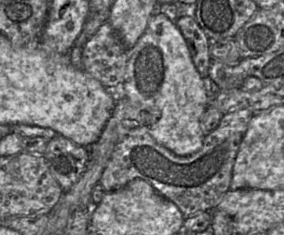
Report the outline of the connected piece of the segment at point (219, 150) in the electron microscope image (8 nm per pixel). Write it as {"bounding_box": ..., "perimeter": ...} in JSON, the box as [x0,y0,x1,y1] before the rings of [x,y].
{"bounding_box":[99,109,253,218],"perimeter":[[[248,109],[223,114],[217,128],[204,136],[201,149],[189,156],[177,156],[158,144],[148,126],[133,128],[116,144],[99,184],[105,192],[111,192],[135,179],[142,179],[172,201],[185,218],[198,212],[212,211],[230,190],[236,155],[252,116],[253,112]]]}

